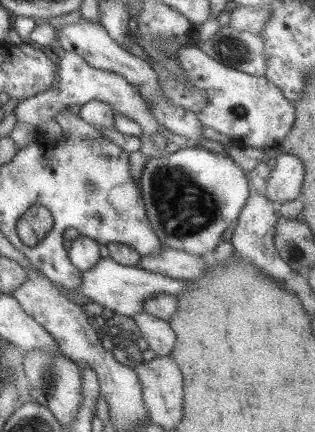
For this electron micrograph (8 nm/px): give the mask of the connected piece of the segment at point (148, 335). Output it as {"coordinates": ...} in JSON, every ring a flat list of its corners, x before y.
{"coordinates":[[141,311,132,316,140,330,140,337,147,343,148,349,156,355,169,355,175,344,175,333,168,321,161,320,148,312]]}

